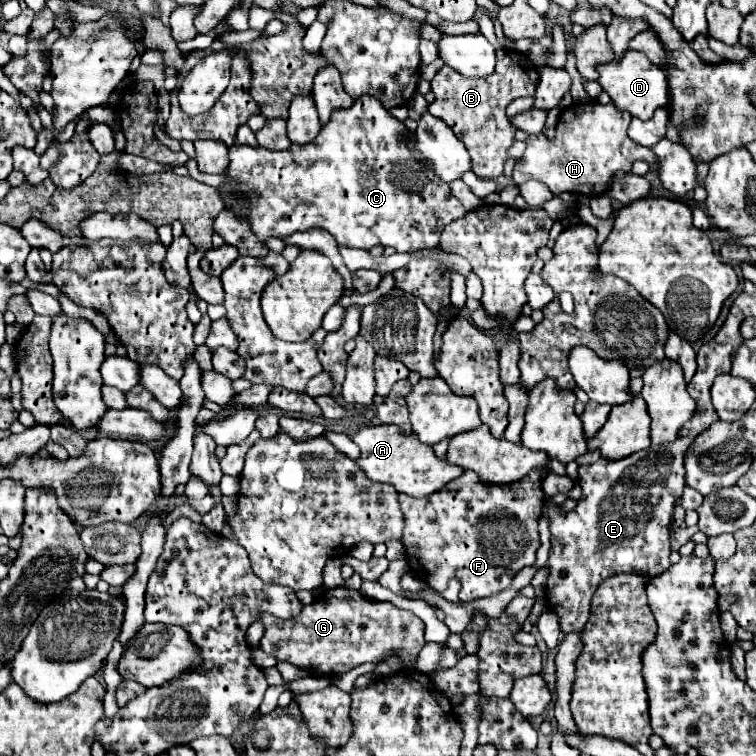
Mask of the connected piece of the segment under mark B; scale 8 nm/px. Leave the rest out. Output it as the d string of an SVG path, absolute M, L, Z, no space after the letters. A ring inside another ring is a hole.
M501 48L497 52L497 68L486 78L465 78L459 72L451 72L451 68L441 68L433 82L431 90L435 92L435 102L429 104L429 114L443 120L453 134L465 144L473 172L479 178L499 178L503 174L503 164L507 160L507 148L513 144L515 128L505 114L505 108L517 96L529 96L535 92L539 72L535 64L525 56L509 48Z

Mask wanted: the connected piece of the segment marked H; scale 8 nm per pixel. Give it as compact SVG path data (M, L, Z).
M591 102L591 104L585 104L585 106L583 104L573 104L565 112L565 116L561 116L553 140L549 140L547 136L541 136L541 134L527 138L525 154L513 168L513 176L511 176L513 184L521 186L521 184L525 184L529 180L537 180L537 182L543 182L555 196L561 194L561 192L571 192L571 194L581 194L581 196L599 196L599 194L607 192L607 188L611 186L613 174L617 170L629 172L633 162L637 162L637 160L643 160L649 166L655 166L653 150L635 144L627 136L629 122L631 122L631 114L625 112L625 110L617 110L613 102L609 102L609 104Z

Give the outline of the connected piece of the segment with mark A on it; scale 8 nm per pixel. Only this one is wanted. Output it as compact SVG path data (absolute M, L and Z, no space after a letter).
M393 424L361 428L351 440L361 450L361 454L355 462L367 474L367 478L371 478L375 482L391 484L391 486L395 486L397 492L409 494L413 498L429 496L429 494L437 492L439 488L443 488L447 482L451 482L463 474L463 472L459 472L459 468L451 468L451 464L437 458L433 454L433 448L427 448L427 444L419 444L415 440L415 434L403 436L401 430Z

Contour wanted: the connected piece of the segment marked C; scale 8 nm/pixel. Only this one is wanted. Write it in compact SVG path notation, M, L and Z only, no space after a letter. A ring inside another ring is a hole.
M363 96L363 100L355 100L353 106L345 112L335 112L335 116L331 116L331 120L327 122L327 126L321 128L319 136L315 138L315 142L307 144L307 146L291 146L289 150L283 150L283 152L267 152L265 148L257 146L257 148L251 148L251 146L243 146L243 144L233 144L229 148L229 166L225 170L225 184L221 184L217 188L223 204L225 204L225 210L229 212L235 212L237 218L241 220L247 220L253 234L263 242L267 240L269 236L277 236L277 238L285 238L289 234L295 234L295 232L305 232L309 228L321 228L321 230L327 230L335 240L337 244L341 246L349 246L349 248L363 248L363 250L371 250L373 246L381 244L381 246L391 246L395 248L397 252L415 252L415 250L421 250L421 248L433 248L439 244L439 236L443 232L443 228L447 224L451 224L453 220L459 220L467 214L467 210L463 208L463 204L451 194L451 188L447 182L439 180L439 176L433 172L433 168L429 168L427 164L423 164L409 148L409 142L415 140L415 132L409 132L405 128L403 122L399 122L397 118L393 118L385 108L383 104L379 104L379 100L373 100L373 96ZM229 194L241 194L247 198L249 202L249 208L247 210L241 210L237 206L235 200L229 198Z

